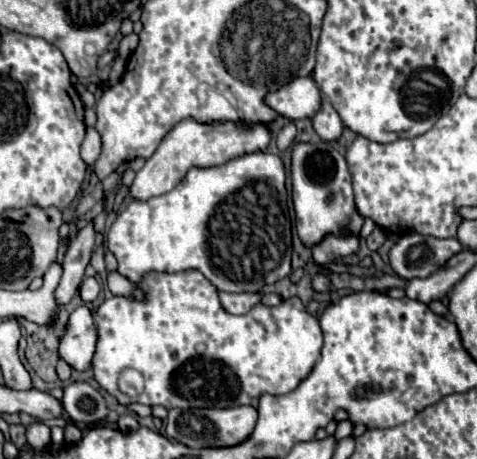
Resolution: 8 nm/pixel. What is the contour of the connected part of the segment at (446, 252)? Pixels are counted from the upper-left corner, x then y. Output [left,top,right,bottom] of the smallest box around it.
[389,233,461,279]

